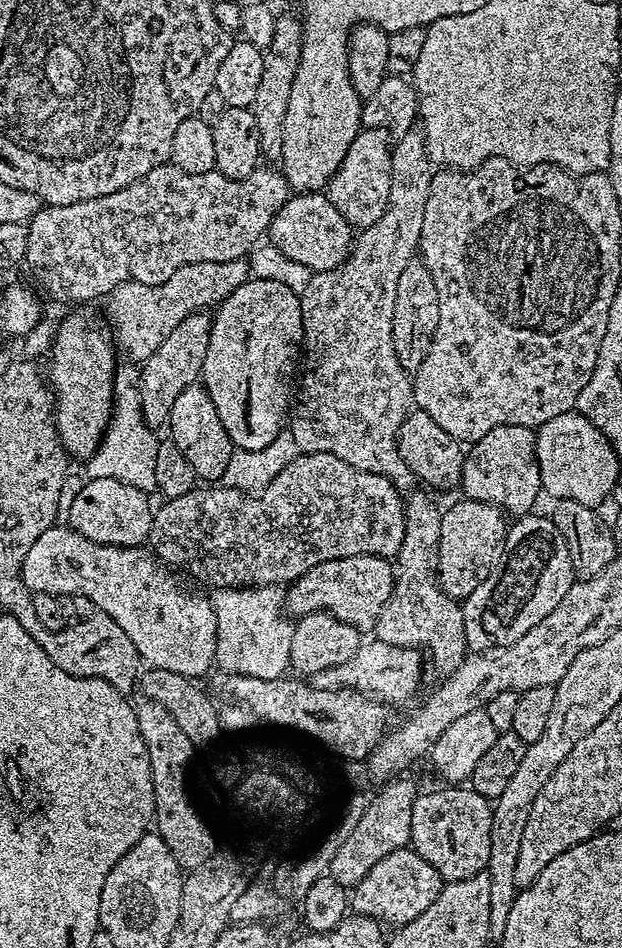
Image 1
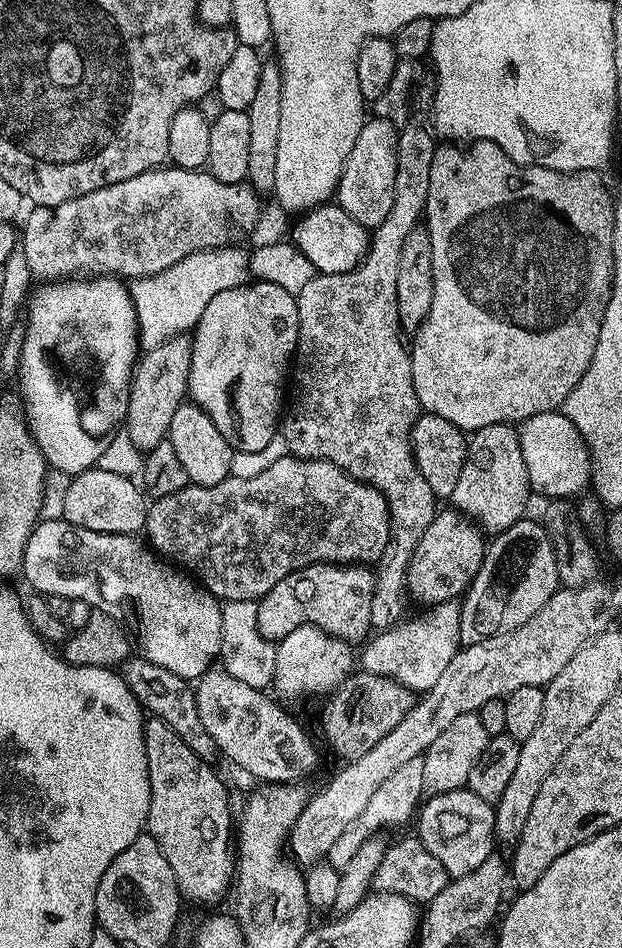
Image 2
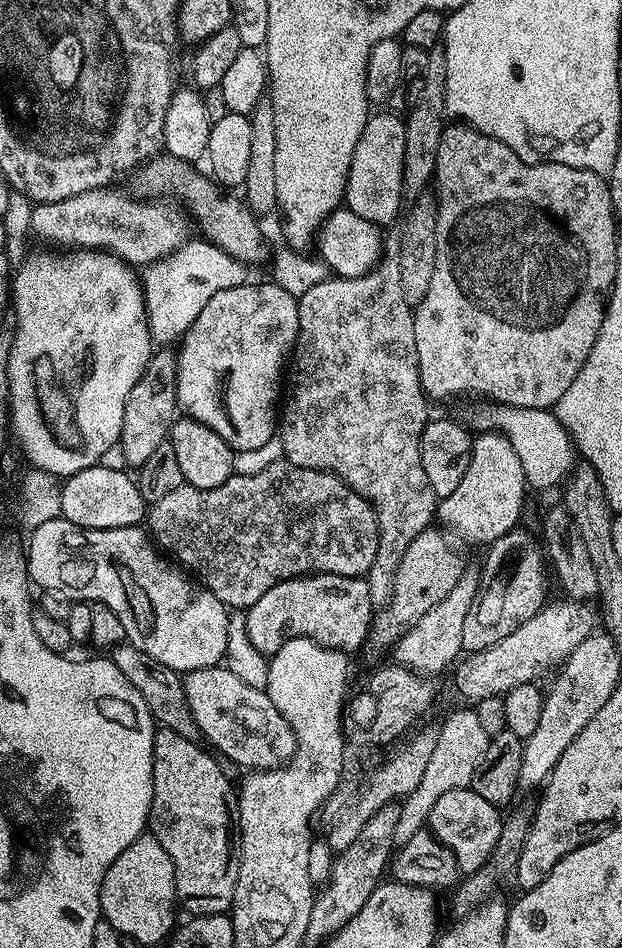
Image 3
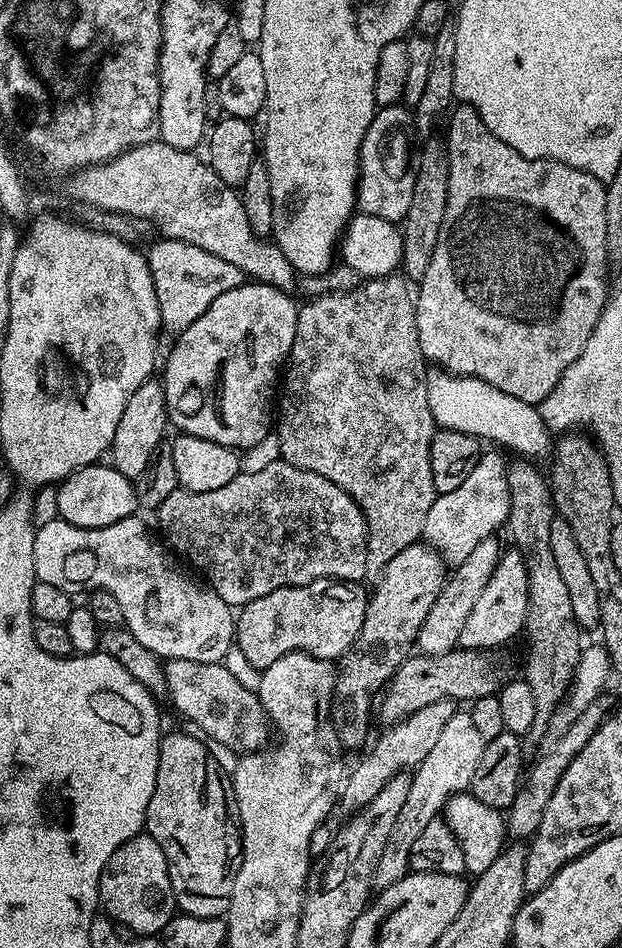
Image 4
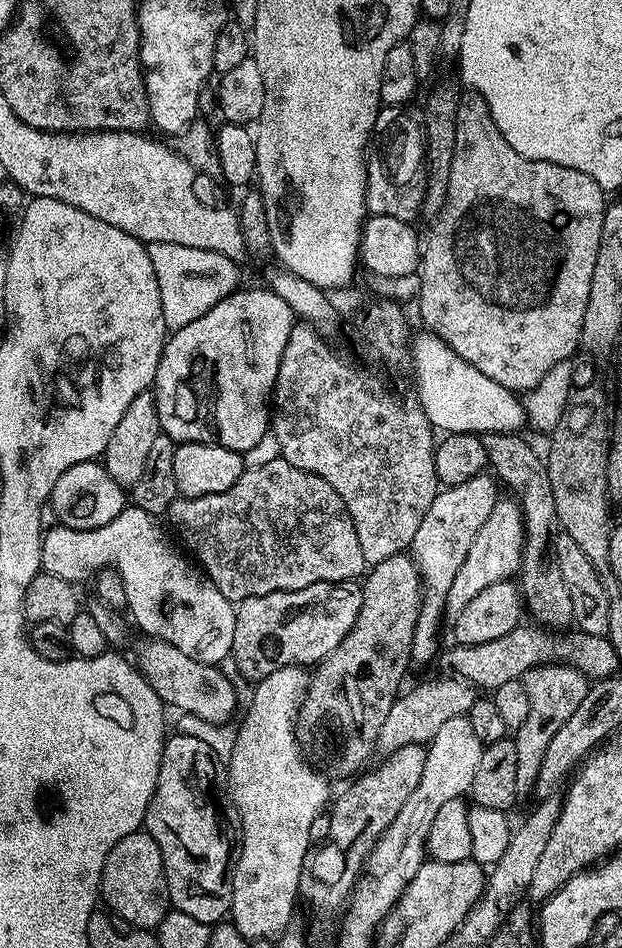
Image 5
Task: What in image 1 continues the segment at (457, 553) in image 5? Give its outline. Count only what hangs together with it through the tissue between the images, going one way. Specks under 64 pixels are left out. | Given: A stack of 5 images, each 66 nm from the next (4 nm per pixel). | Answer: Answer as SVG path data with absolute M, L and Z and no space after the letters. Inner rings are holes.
M513 424L494 426L490 434L475 441L467 449L460 488L467 499L486 500L509 517L529 515L535 509L532 507L535 506L536 499L542 496L535 431Z

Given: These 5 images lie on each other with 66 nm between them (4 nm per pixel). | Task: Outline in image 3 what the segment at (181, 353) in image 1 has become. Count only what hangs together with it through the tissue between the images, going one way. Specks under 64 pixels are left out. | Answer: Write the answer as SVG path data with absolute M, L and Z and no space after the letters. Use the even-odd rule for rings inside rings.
M172 350L153 351L152 357L148 359L148 365L142 370L142 378L134 382L134 390L130 390L130 398L126 398L126 414L122 414L122 434L120 435L119 448L124 455L125 465L139 470L150 458L150 454L157 446L162 446L164 440L169 439L172 431L172 421L177 419L178 405L176 403L176 361L177 353Z

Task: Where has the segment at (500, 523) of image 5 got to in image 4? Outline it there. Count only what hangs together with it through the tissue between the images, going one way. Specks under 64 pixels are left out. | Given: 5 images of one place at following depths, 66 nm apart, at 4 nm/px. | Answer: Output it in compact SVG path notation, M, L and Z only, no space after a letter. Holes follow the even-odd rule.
M493 538L478 542L478 546L474 546L474 554L466 557L466 562L451 569L434 606L430 606L430 614L426 614L426 622L422 622L420 627L418 648L423 655L441 656L459 645L466 617L469 616L470 610L474 610L474 602L478 602L482 589L486 587L486 582L490 582L490 576L494 574L500 561L502 545L498 541L499 539Z

